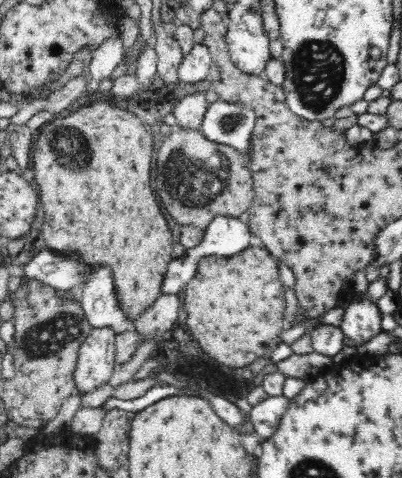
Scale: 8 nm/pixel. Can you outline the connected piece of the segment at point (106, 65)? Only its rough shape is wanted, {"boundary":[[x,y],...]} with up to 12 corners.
{"boundary":[[120,33],[93,50],[83,94],[97,91],[101,80],[124,60]]}

